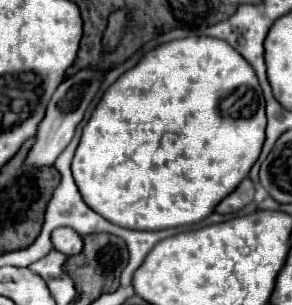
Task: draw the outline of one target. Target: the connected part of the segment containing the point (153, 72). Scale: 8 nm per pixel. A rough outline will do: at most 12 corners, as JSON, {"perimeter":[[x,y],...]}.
{"perimeter":[[211,36],[147,52],[73,158],[113,224],[195,224],[265,142],[253,68]]}

